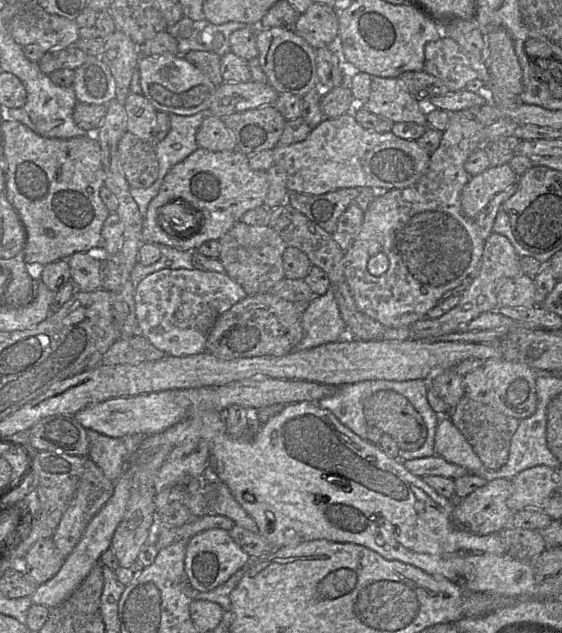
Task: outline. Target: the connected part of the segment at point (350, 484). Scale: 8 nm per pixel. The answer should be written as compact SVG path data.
M303 401L286 405L254 437L229 435L224 411L196 411L162 432L122 437L128 450L128 463L115 482L112 496L90 520L57 574L37 586L30 596L33 604L52 609L70 597L93 566L100 563L101 555L110 548L114 532L123 519L132 494L133 466L150 454L155 454L160 447L172 446L171 452L185 439L204 439L209 443L209 465L216 479L230 489L237 502L255 521L257 532L275 549L295 547L302 542L318 539L354 543L380 554L386 560L411 564L428 574L445 577L460 585L466 592L532 597L535 576L529 561L509 556L498 534L479 536L455 528L450 520L455 498L447 499L439 495L421 477L408 471L400 459L389 457L378 443L370 443L367 439L360 438L331 411L319 407L317 403Z

